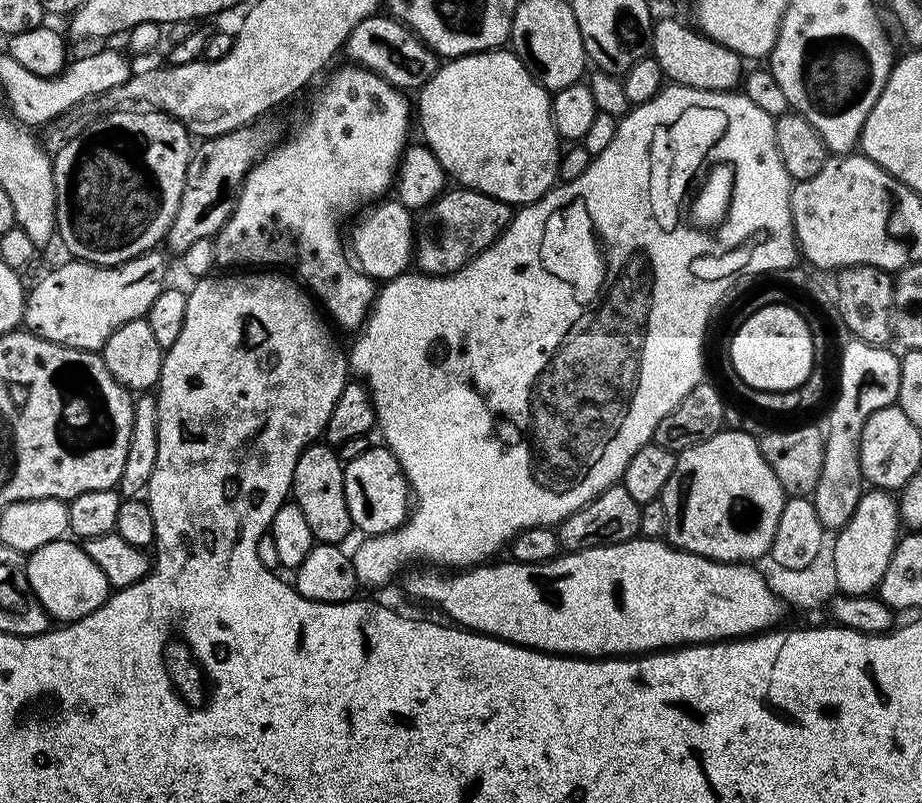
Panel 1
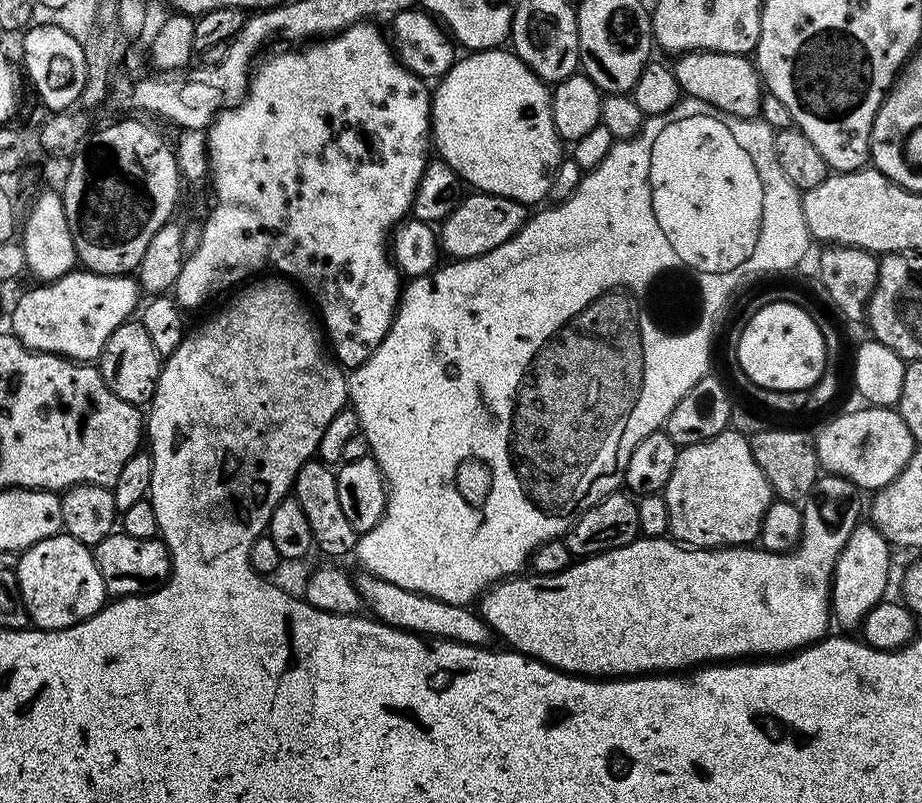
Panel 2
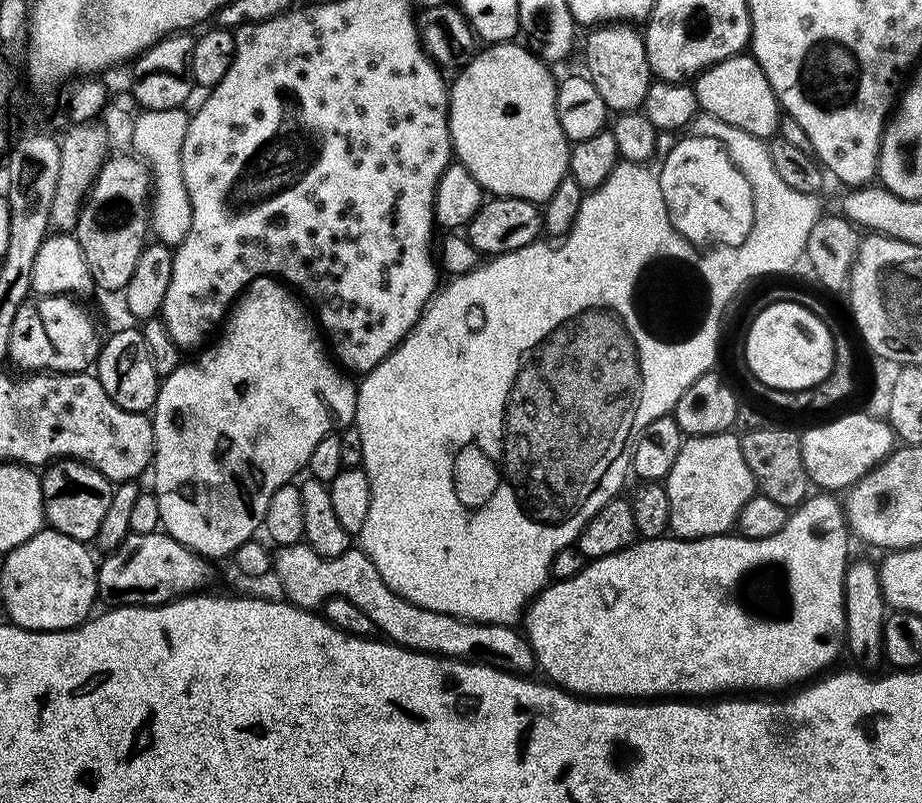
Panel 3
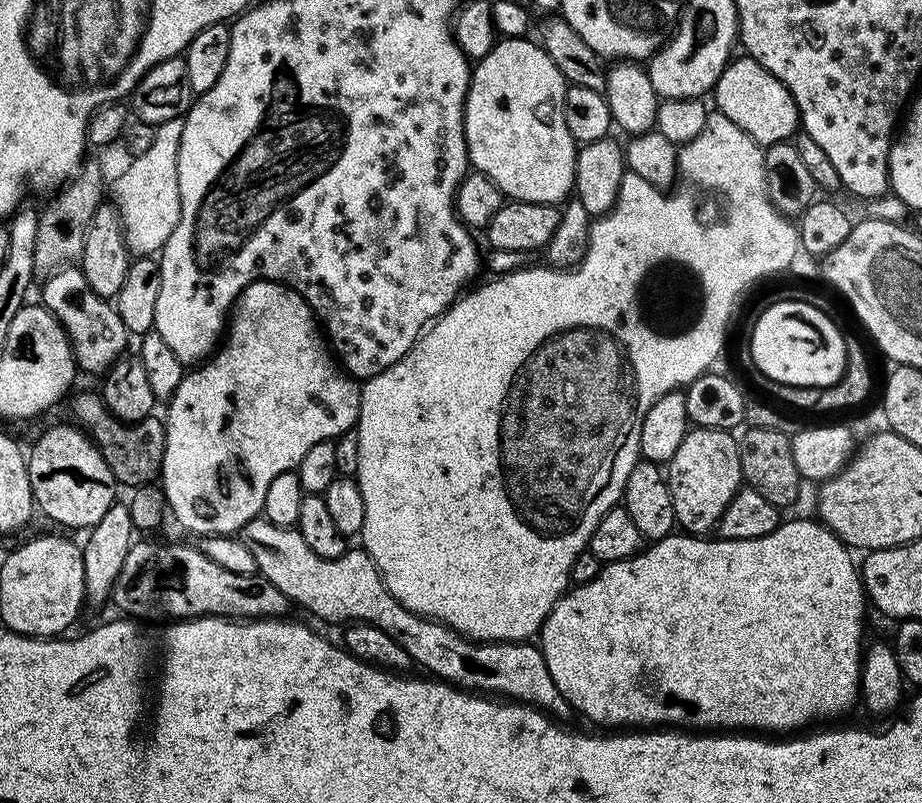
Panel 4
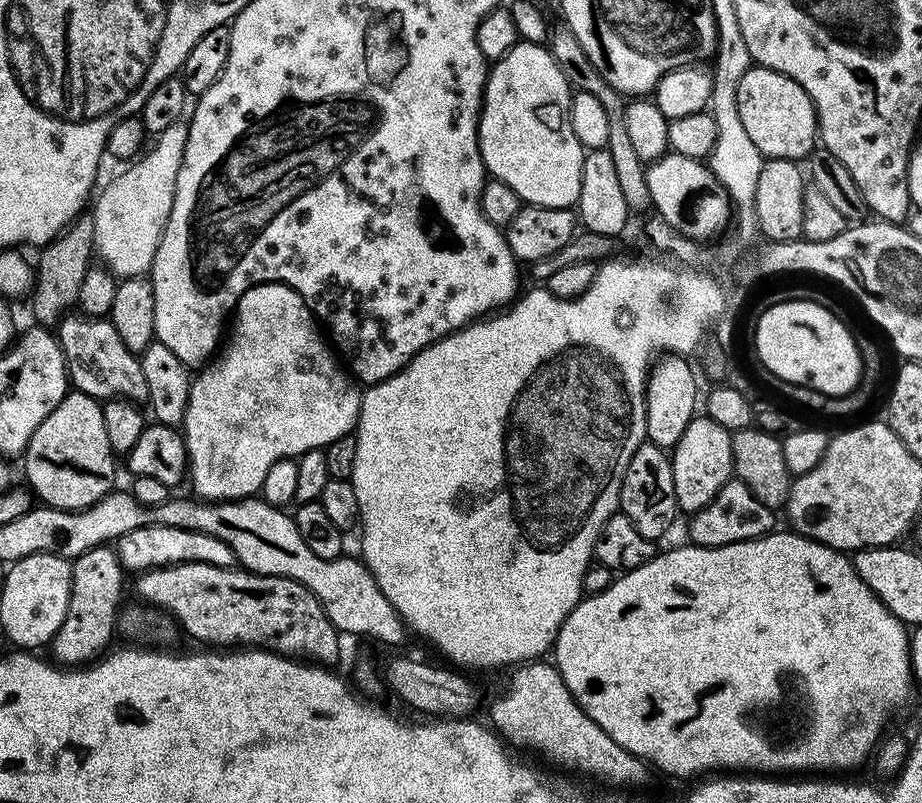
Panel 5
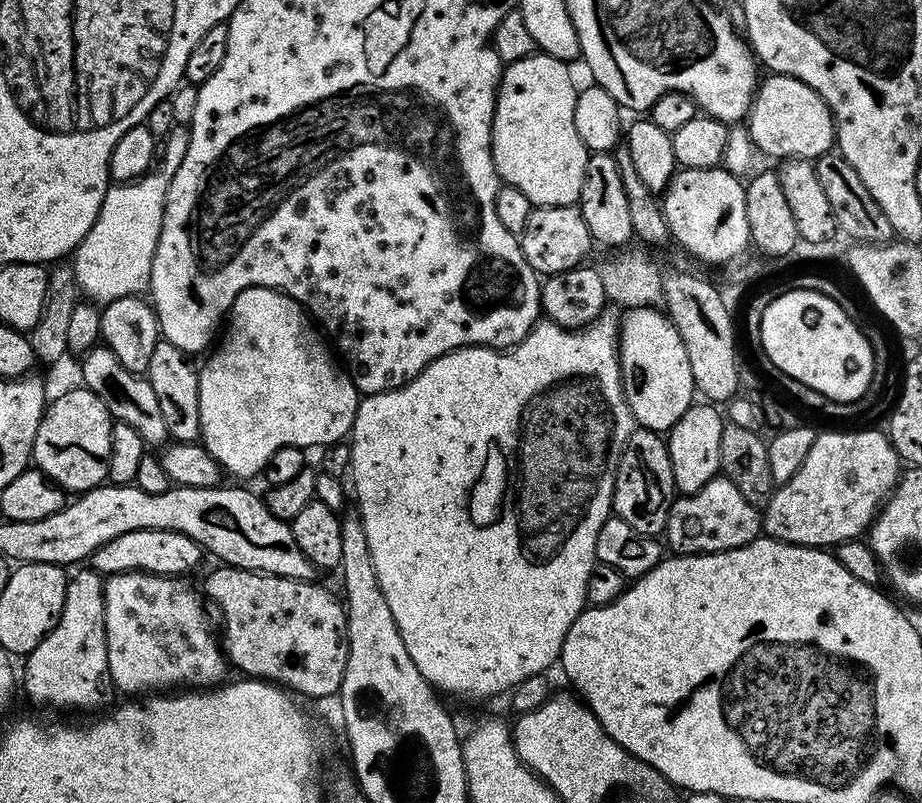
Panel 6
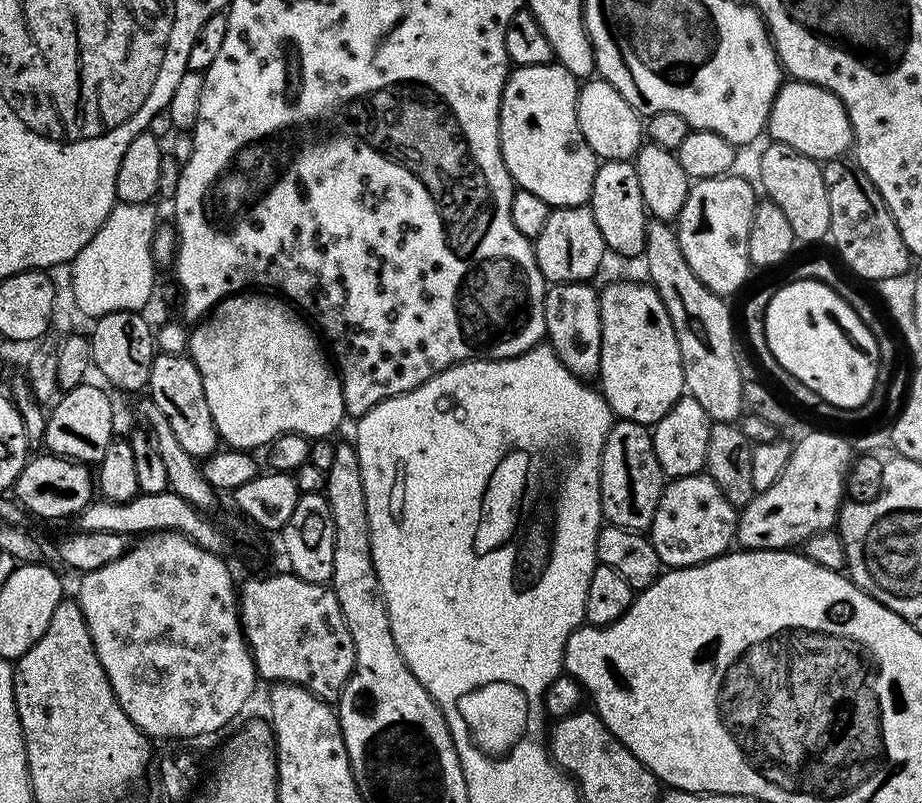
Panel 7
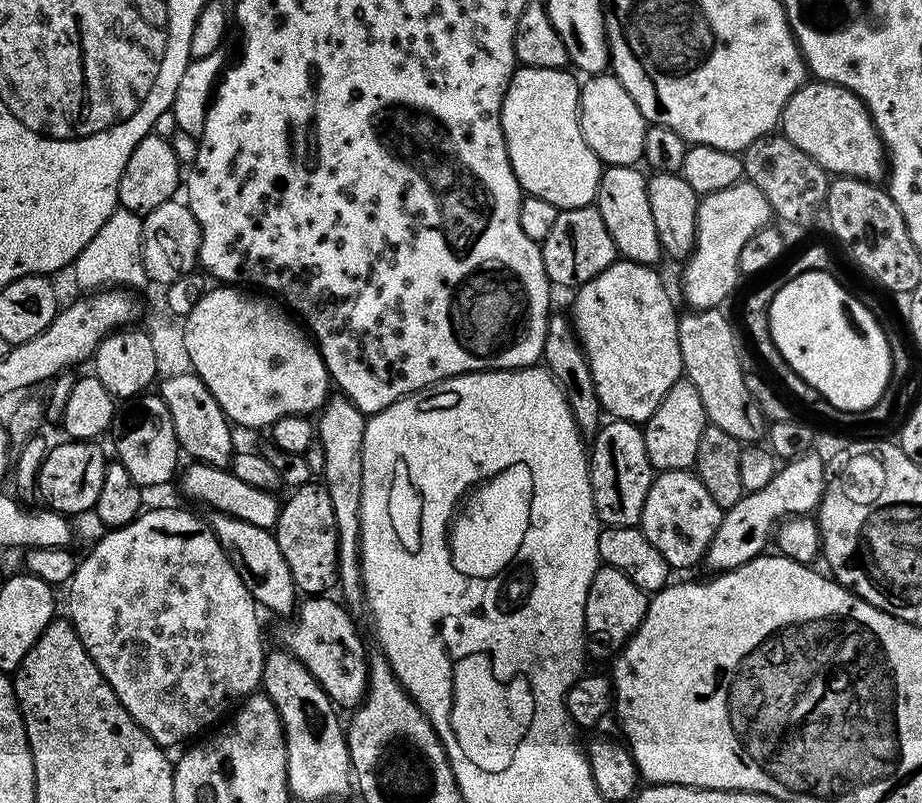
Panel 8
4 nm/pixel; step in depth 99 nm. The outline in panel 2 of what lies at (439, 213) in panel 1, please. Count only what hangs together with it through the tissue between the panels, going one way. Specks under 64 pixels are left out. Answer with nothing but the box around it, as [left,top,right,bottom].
[438,191,529,260]

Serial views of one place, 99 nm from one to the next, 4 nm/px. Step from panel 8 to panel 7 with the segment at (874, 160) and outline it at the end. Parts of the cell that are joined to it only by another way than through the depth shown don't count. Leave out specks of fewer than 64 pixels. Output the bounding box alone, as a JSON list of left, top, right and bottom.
[766,79,854,162]

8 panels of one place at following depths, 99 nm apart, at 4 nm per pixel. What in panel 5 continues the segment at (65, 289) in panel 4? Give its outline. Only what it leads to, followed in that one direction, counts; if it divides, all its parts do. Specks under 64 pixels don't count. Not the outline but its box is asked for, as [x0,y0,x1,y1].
[58,319,147,402]

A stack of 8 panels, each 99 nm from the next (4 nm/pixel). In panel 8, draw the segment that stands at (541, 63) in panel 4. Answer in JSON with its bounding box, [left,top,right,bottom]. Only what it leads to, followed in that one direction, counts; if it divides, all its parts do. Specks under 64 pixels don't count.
[500,67,602,210]

